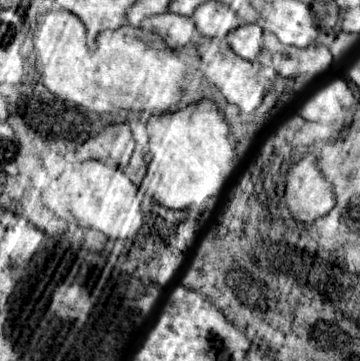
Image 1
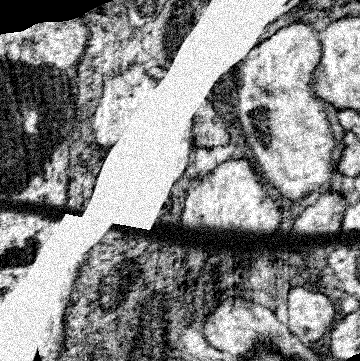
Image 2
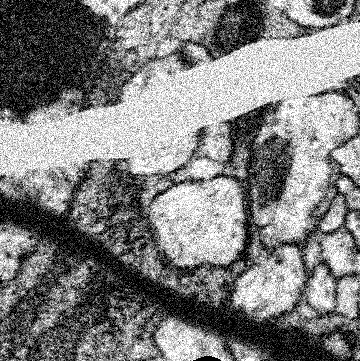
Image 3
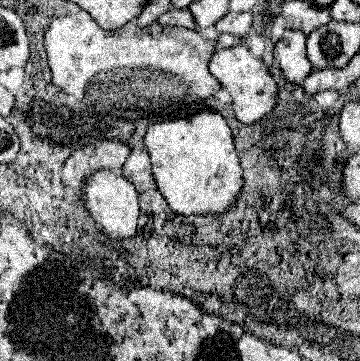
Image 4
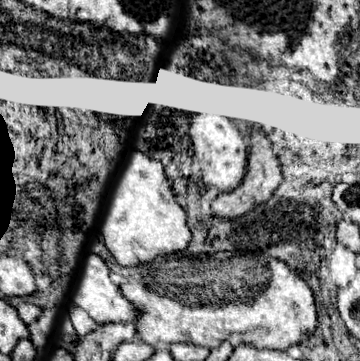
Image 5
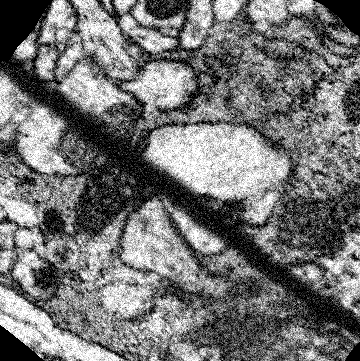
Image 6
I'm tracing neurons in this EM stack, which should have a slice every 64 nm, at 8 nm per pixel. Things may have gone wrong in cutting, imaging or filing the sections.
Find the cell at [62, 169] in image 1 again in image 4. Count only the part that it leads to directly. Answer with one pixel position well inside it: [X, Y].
[113, 201]

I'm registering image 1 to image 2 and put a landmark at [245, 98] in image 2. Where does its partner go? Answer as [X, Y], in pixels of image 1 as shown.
[93, 104]

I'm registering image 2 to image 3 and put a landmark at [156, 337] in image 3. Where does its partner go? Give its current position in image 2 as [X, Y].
[222, 340]

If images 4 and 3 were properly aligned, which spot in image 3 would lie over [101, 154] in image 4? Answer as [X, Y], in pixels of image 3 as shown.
[210, 138]

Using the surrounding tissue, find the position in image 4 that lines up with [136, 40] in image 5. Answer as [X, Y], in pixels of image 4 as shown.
[230, 317]

